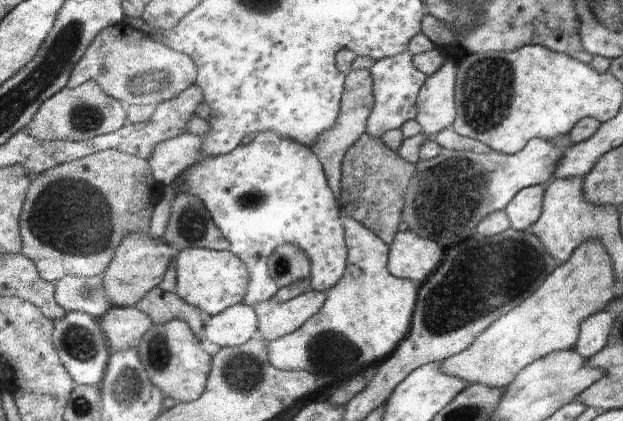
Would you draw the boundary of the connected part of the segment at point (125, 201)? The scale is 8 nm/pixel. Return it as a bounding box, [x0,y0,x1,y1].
[21,149,163,283]

